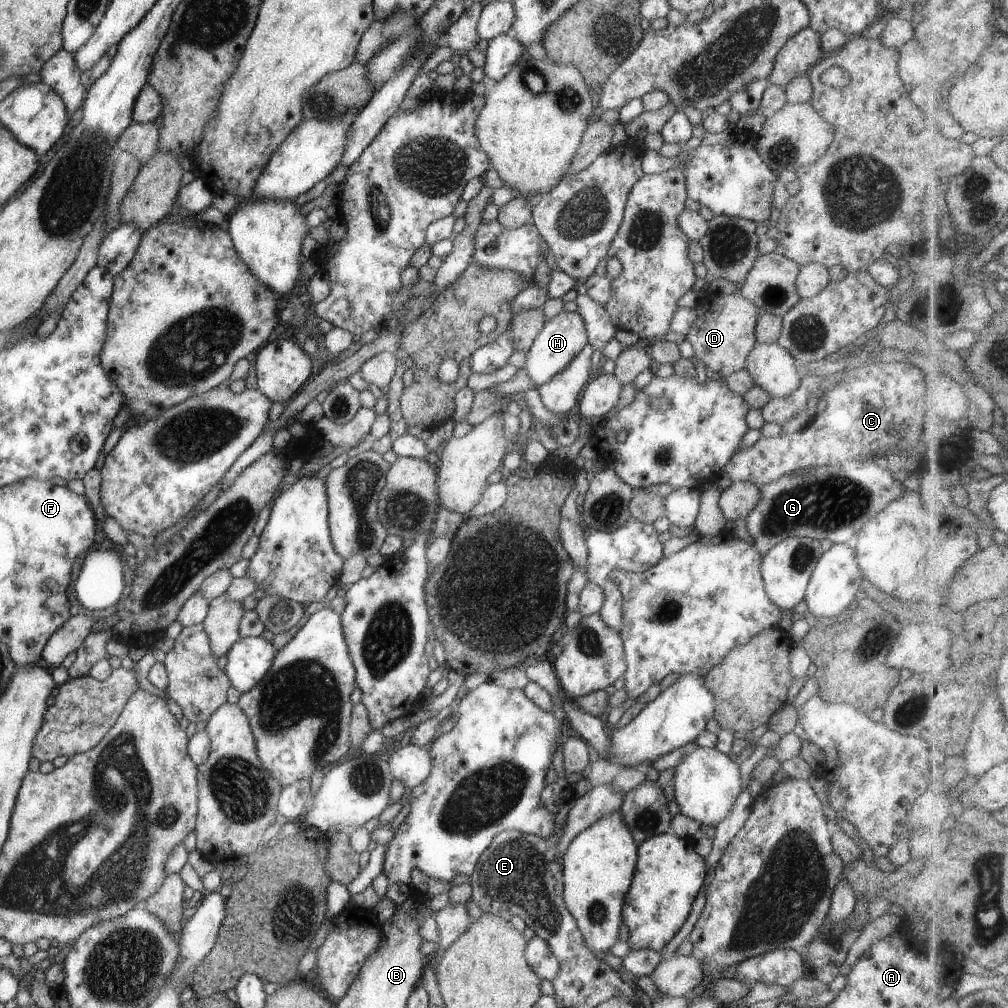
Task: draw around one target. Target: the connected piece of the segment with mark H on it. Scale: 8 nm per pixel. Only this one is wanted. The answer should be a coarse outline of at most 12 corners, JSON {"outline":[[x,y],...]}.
{"outline":[[576,311],[547,319],[522,368],[537,389],[585,344]]}

